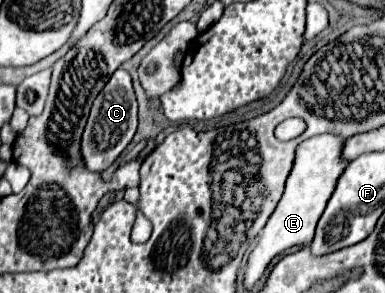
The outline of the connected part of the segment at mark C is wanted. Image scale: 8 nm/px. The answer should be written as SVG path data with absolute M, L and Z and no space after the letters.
M119 68L111 76L111 80L105 84L103 94L99 92L99 96L95 98L91 106L91 112L81 136L83 166L89 172L107 170L117 160L117 156L127 148L135 130L137 130L137 100L131 86L131 76L123 68Z

